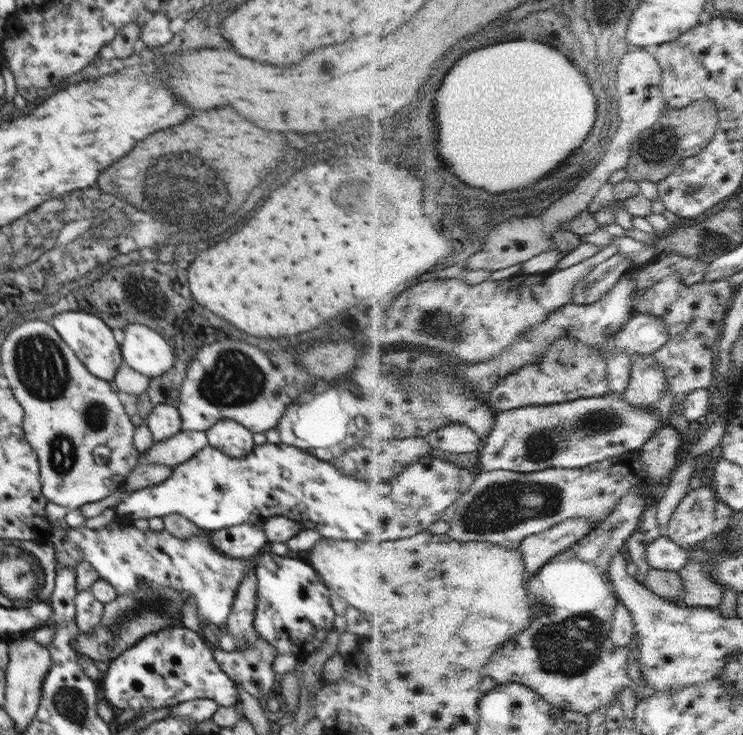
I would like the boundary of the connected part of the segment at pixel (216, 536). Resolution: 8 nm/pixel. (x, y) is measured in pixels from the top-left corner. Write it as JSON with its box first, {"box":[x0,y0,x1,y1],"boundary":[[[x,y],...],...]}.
{"box":[211,522,270,559],"boundary":[[[246,522],[211,532],[211,544],[231,558],[250,559],[270,543],[261,522]]]}

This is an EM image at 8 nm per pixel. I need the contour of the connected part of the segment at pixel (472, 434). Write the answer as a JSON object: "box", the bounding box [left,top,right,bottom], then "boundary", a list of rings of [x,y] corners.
{"box":[428,423,482,452],"boundary":[[[448,423],[442,429],[428,435],[431,444],[446,452],[476,452],[482,450],[482,437],[468,423]]]}

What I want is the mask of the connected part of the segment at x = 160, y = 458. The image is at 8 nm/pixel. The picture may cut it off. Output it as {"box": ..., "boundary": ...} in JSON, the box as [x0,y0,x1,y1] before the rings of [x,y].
{"box":[139,431,208,468],"boundary":[[[180,431],[164,442],[156,442],[149,449],[139,454],[139,464],[158,463],[174,468],[176,465],[190,460],[194,454],[208,446],[206,431]]]}

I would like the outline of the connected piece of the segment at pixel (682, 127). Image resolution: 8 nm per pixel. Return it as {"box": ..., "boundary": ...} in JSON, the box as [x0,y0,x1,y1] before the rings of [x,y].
{"box":[627,99,721,183],"boundary":[[[702,99],[686,108],[666,108],[663,118],[654,127],[648,128],[635,142],[627,172],[629,179],[640,182],[650,180],[656,183],[667,179],[683,160],[696,156],[717,137],[721,126],[717,102]]]}

